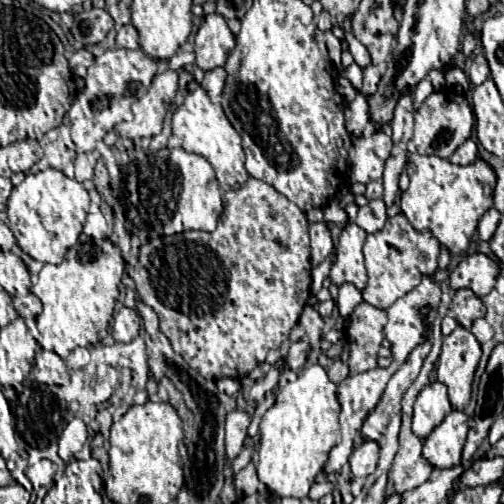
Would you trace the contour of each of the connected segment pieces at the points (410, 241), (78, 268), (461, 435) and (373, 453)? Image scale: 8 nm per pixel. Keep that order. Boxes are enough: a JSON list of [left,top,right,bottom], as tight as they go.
[[364,214,440,310],[13,240,124,358],[424,410,468,468],[350,442,378,476]]

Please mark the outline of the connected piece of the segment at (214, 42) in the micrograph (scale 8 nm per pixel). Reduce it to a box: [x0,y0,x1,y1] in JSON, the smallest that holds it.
[194,14,236,72]

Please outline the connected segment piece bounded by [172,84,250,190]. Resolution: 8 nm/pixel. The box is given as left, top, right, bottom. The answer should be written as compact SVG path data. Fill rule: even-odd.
M200 84L192 92L188 92L184 96L182 106L178 106L174 110L172 134L176 138L180 138L182 148L186 152L198 154L212 164L222 190L240 188L250 178L246 168L244 168L244 150L242 150L242 144L240 144L240 134L228 122L222 106L212 104L210 98L208 98L208 92Z

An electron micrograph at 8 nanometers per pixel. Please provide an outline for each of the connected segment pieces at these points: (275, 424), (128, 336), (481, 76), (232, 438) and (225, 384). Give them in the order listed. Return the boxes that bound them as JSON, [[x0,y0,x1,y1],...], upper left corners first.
[[258,364,338,498],[112,308,142,342],[468,54,490,86],[226,412,250,462],[218,378,240,396]]

